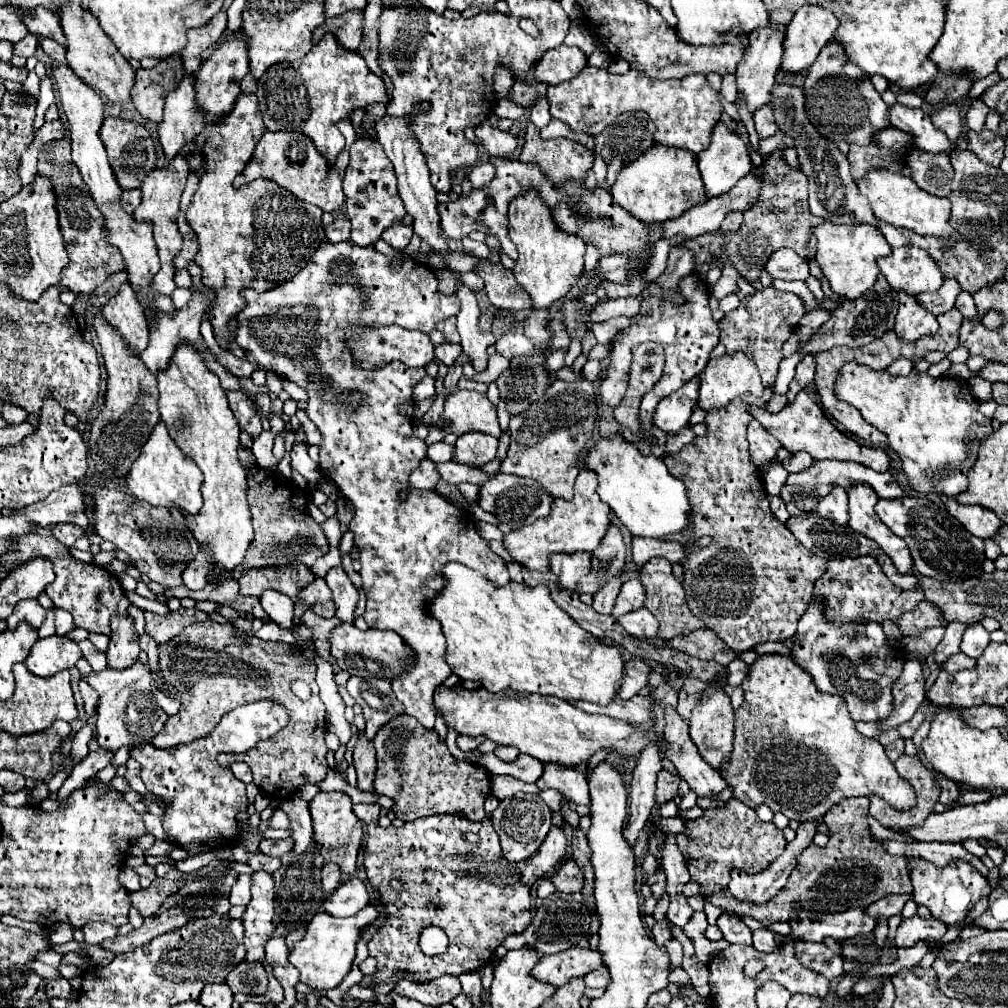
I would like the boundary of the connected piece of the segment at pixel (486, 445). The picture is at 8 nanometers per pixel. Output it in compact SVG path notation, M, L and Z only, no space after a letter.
M479 433L461 435L455 443L453 461L459 461L471 467L483 467L487 461L495 457L497 445L499 441L489 435L479 435Z

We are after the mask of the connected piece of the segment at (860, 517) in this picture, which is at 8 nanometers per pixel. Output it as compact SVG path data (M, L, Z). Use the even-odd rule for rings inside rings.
M855 483L847 493L849 493L849 527L875 541L891 557L899 573L913 575L915 563L911 559L911 553L907 551L907 545L885 523L881 523L881 519L873 511L873 505L879 499L875 491L863 483Z

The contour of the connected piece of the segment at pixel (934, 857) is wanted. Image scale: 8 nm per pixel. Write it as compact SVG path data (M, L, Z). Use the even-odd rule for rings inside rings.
M883 841L885 849L893 855L907 855L907 857L923 857L937 867L947 867L953 861L961 859L971 863L983 877L987 877L989 869L981 863L979 857L971 855L961 843L905 843L905 841Z

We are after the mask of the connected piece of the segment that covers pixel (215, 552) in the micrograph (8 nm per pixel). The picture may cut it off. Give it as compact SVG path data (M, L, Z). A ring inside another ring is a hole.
M183 343L183 347L179 347L179 351L175 351L175 355L171 357L171 367L167 371L159 371L157 375L159 381L159 411L161 411L161 421L167 423L169 433L173 435L175 443L181 447L181 451L193 459L199 469L205 475L201 493L203 493L203 507L195 517L185 515L187 519L187 527L193 531L195 539L201 543L207 543L211 549L211 559L215 561L215 569L209 575L209 579L219 577L225 569L233 571L245 557L245 551L253 539L253 527L251 527L251 513L249 513L249 505L245 499L247 493L247 471L239 465L237 459L237 447L239 447L239 425L237 419L233 417L229 405L227 405L227 397L225 391L219 387L219 377L215 377L203 361L203 355L197 351L197 347L191 347L191 343ZM181 421L187 423L185 427L175 429L175 425Z

